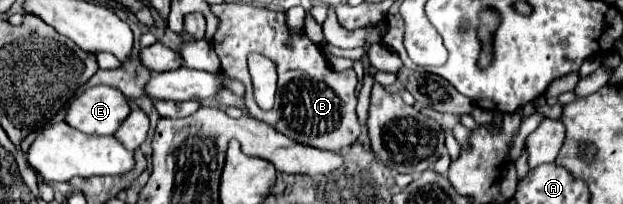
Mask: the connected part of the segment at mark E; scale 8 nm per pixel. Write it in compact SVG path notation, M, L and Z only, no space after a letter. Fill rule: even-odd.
M98 85L86 89L70 103L66 123L82 133L112 135L128 115L128 99L114 87Z

